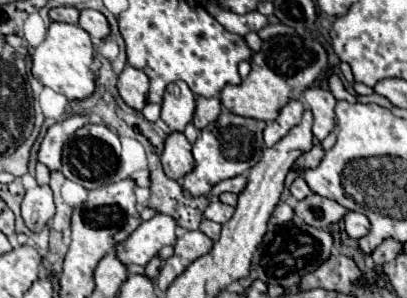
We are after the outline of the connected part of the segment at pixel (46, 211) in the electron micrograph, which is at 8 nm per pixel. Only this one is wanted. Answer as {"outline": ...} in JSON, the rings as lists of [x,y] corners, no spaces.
{"outline":[[[37,186],[29,190],[21,204],[21,218],[31,232],[41,232],[55,214],[53,192],[49,186]]]}

